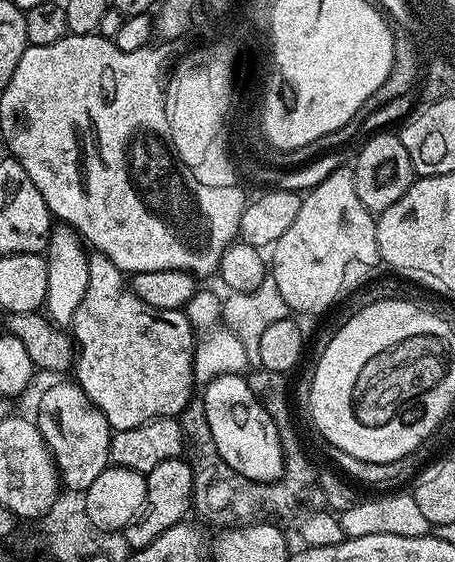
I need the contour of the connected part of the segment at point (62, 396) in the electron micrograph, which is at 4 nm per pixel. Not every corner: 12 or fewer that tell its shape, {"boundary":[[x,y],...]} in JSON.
{"boundary":[[72,380],[35,424],[60,484],[84,493],[111,462],[107,419]]}

